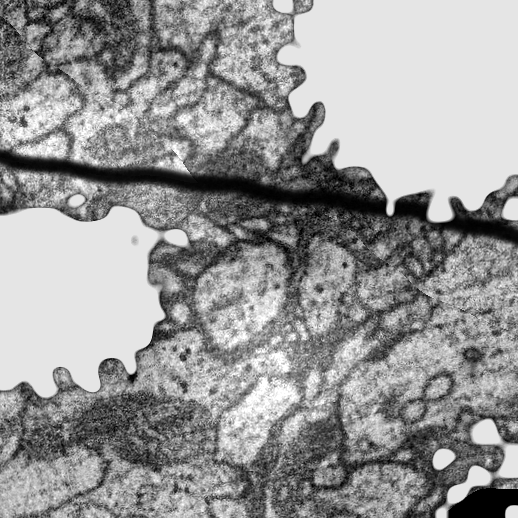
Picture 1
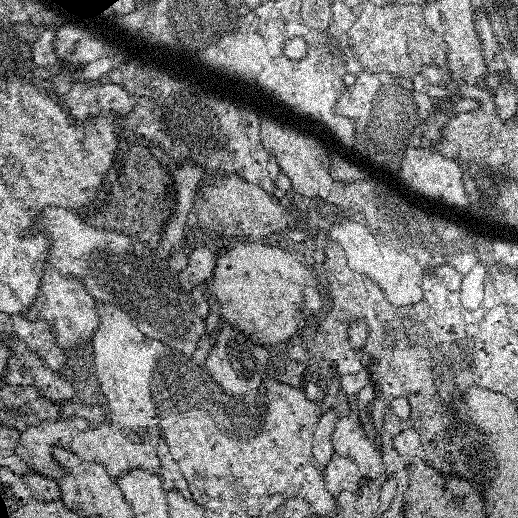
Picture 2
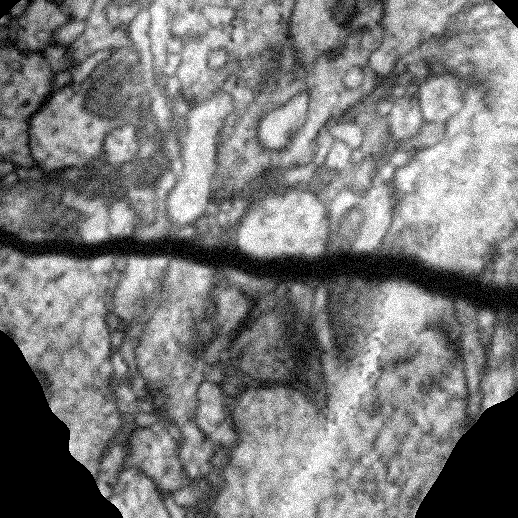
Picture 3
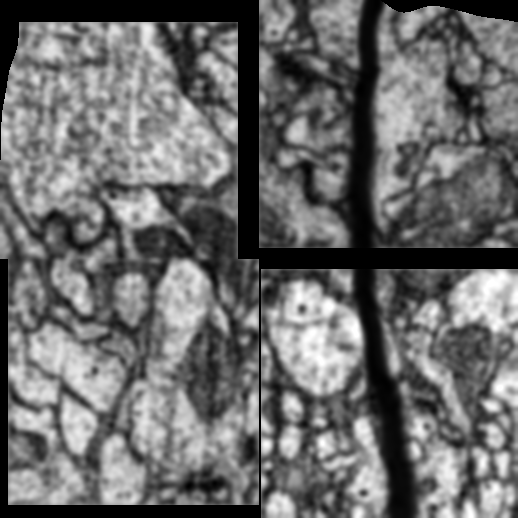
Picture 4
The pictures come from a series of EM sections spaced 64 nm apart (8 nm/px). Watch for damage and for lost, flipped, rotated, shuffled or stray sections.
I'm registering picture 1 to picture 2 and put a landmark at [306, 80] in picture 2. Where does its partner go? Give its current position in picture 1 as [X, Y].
[502, 382]

